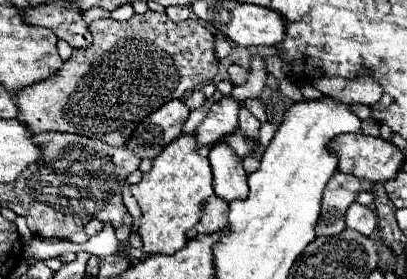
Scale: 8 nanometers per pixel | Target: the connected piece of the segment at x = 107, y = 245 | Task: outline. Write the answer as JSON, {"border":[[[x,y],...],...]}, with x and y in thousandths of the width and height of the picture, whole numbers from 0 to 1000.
{"border":[[[256,810],[256,824],[226,853],[216,853],[201,875],[201,896],[211,896],[216,910],[231,918],[265,918],[265,910],[285,910],[290,903],[290,853],[280,846],[280,817],[275,810]]]}

